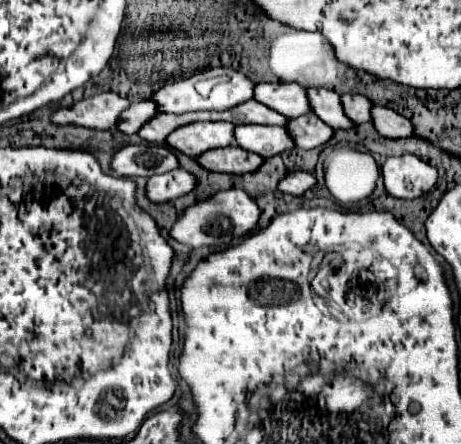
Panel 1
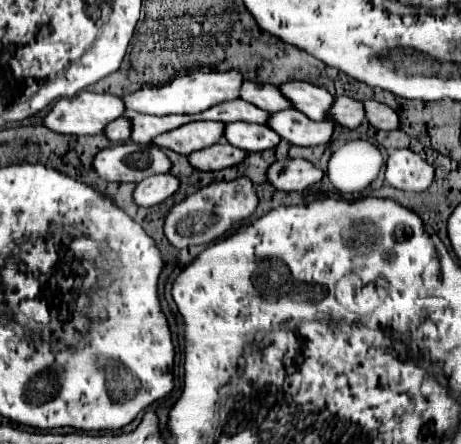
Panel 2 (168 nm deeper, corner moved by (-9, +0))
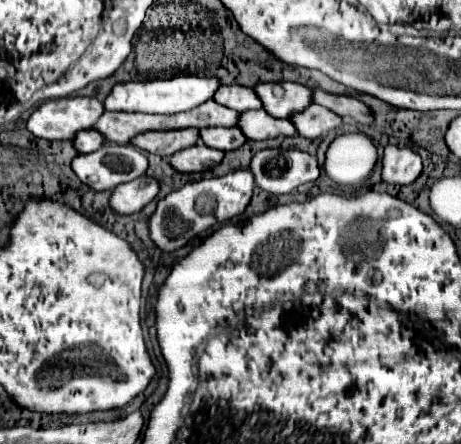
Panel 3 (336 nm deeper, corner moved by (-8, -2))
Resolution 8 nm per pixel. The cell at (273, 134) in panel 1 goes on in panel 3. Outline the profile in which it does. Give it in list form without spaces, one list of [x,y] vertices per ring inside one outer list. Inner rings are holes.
[[[206,127],[200,131],[200,141],[218,151],[232,151],[246,143],[238,127]]]

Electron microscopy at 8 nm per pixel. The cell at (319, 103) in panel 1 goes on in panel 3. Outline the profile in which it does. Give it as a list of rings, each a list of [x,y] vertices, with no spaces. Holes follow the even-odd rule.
[[[258,83],[254,87],[262,109],[272,117],[290,117],[312,103],[312,91],[300,83]]]

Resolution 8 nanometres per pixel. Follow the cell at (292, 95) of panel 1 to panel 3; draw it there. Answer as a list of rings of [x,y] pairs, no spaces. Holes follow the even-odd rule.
[[[220,85],[218,93],[214,93],[212,99],[238,113],[248,111],[248,109],[262,109],[262,103],[256,97],[254,89],[242,87],[242,85]]]

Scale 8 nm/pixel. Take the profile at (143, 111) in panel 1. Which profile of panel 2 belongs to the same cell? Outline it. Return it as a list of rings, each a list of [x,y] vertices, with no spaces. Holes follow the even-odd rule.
[[[121,117],[121,119],[115,119],[107,129],[105,129],[105,135],[111,139],[111,141],[129,141],[131,139],[131,119],[127,117]]]

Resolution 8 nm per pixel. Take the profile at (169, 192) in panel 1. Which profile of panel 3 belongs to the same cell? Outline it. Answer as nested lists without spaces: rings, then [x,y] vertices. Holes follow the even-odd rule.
[[[138,177],[124,185],[118,185],[110,195],[110,207],[118,215],[130,215],[140,211],[158,195],[158,181],[152,177]]]

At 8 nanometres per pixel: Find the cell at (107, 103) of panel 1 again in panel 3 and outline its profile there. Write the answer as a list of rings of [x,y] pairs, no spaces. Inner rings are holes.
[[[62,97],[44,101],[28,119],[26,127],[34,137],[60,141],[72,139],[76,131],[90,129],[104,113],[104,105],[94,97]]]

